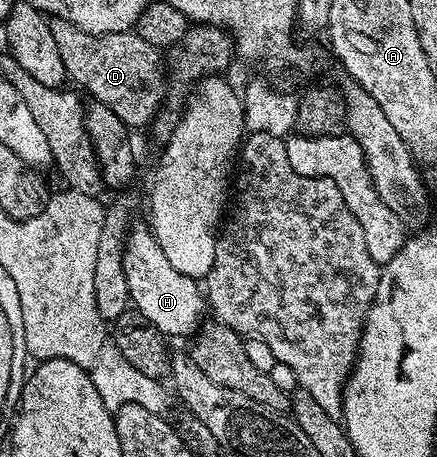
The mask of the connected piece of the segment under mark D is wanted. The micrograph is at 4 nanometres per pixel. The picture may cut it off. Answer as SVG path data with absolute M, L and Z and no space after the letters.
M61 18L51 19L50 32L62 55L65 75L71 81L73 78L81 91L89 90L96 97L93 99L110 108L124 126L151 127L166 97L166 66L161 51L154 44L146 44L146 40L132 30L117 34L82 32L82 28Z

